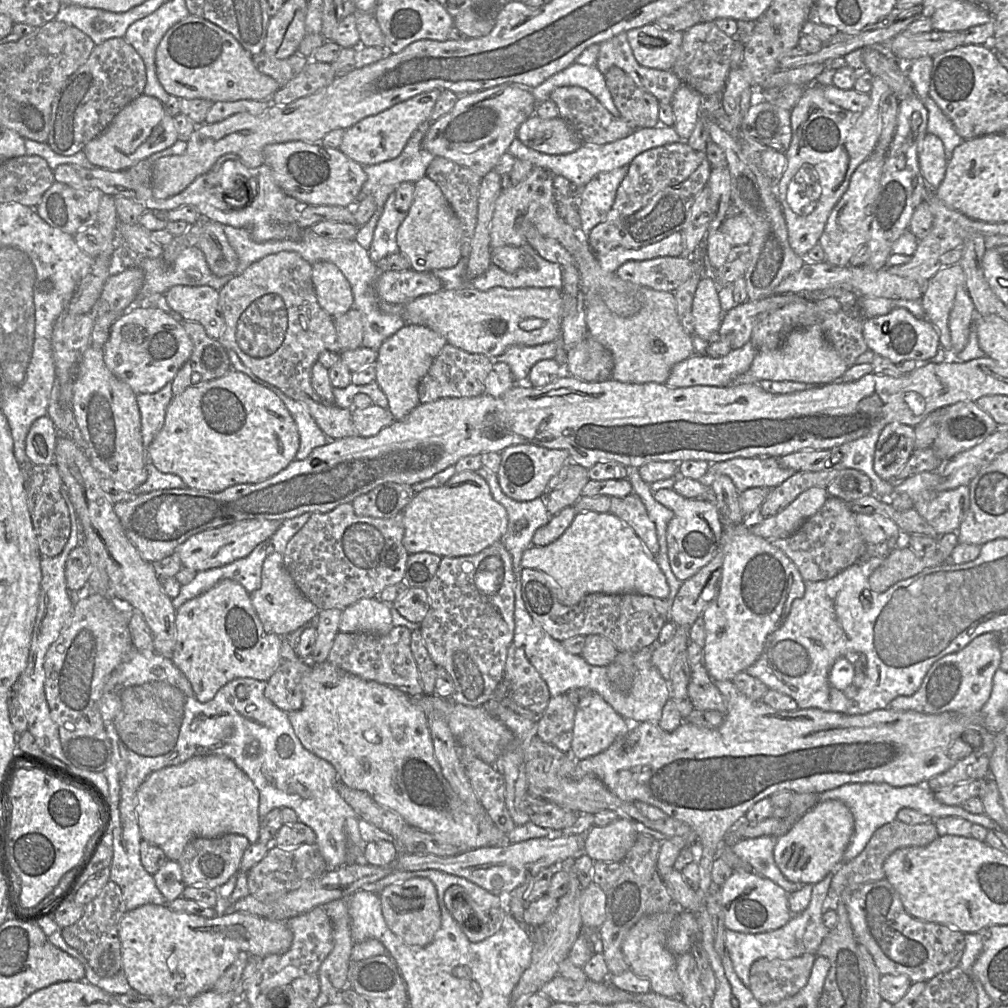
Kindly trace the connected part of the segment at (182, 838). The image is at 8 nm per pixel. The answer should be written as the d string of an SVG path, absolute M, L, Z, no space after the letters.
M222 755L194 756L181 764L154 771L139 786L136 797L136 815L140 828L141 838L161 848L168 860L175 861L180 858L187 843L195 838L216 838L226 834L240 834L245 836L250 844L256 843L258 841L260 830L260 816L258 814L258 807L258 789L255 787L251 779L231 759Z

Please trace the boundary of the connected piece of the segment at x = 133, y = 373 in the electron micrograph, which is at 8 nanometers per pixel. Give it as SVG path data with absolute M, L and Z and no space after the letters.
M140 304L122 312L114 321L103 353L110 372L137 395L156 393L171 383L192 350L192 341L181 323L160 308Z

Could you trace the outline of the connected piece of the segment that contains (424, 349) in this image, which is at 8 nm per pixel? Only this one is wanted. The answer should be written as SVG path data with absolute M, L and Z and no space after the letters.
M406 323L395 334L388 337L377 350L375 381L386 395L388 410L395 421L404 419L420 404L418 385L446 344L446 339L434 330L423 325Z

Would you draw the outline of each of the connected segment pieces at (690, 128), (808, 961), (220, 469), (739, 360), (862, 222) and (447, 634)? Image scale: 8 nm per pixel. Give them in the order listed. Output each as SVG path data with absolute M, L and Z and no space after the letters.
M682 84L672 97L671 105L675 118L673 127L684 141L687 141L694 131L703 98L704 96L686 84Z
M815 954L783 959L761 958L750 968L750 990L762 1005L777 1003L797 994L807 983Z
M231 369L224 376L191 386L173 396L162 429L147 448L148 462L160 472L178 475L191 489L220 492L237 484L254 484L286 468L299 449L296 423L280 398L244 373Z
M751 342L721 358L695 353L672 367L665 384L671 388L728 386L749 369L755 355Z
M877 149L853 173L849 187L829 215L825 229L819 239L826 262L843 267L863 245L867 245L882 171L888 150Z
M502 541L470 556L442 557L433 578L424 588L430 608L420 623L420 631L432 661L452 677L454 702L479 707L494 695L503 678L507 651L514 638L514 581L512 557Z

